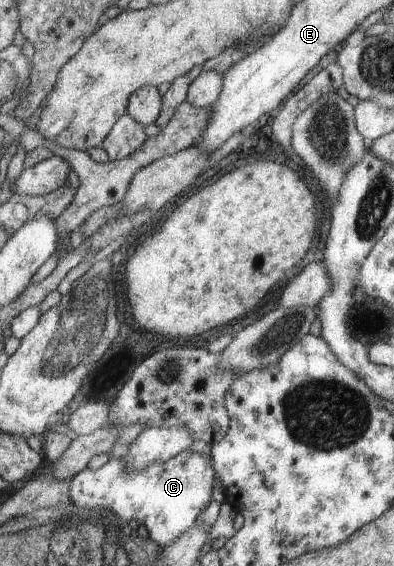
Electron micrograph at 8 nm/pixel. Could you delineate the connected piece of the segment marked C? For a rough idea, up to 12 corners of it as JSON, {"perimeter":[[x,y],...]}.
{"perimeter":[[210,456],[139,472],[124,457],[73,477],[80,508],[139,520],[160,547],[211,500]]}

